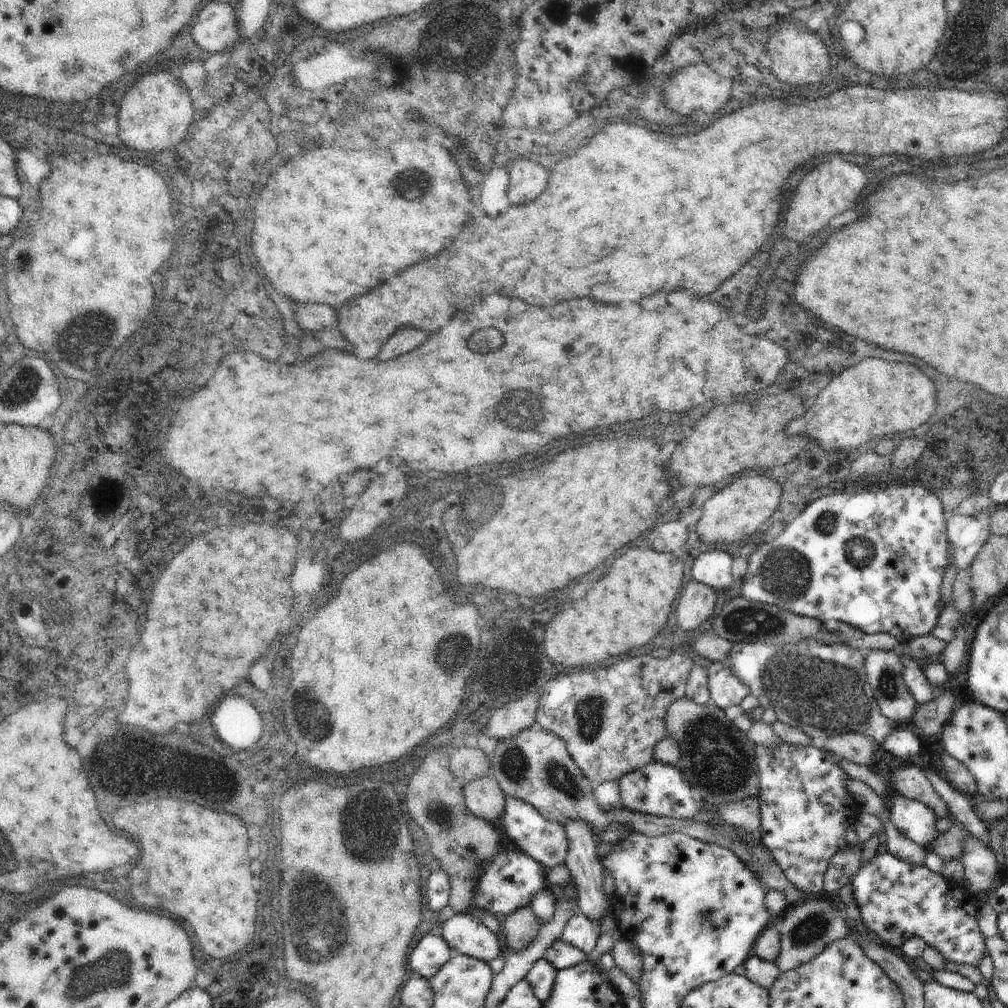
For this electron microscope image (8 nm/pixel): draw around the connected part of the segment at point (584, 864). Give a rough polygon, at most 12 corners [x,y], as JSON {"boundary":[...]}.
{"boundary":[[587,822],[565,826],[577,912],[599,924],[605,868]]}

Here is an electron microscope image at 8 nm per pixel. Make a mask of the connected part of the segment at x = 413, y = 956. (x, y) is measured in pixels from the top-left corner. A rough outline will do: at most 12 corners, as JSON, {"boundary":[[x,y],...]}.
{"boundary":[[425,934],[409,952],[413,974],[431,980],[453,952]]}

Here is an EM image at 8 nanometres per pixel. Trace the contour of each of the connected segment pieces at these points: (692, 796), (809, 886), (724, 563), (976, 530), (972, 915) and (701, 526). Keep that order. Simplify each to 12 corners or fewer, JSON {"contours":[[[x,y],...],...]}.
{"contours":[[[655,760],[619,780],[621,806],[693,818],[703,800],[683,772]],[[755,744],[759,842],[805,896],[859,844],[837,756]],[[709,550],[691,566],[693,582],[717,594],[731,586],[733,558]],[[991,510],[947,518],[953,568],[973,564],[991,536]],[[891,854],[861,864],[861,922],[897,950],[913,936],[979,966],[967,886]],[[739,476],[701,506],[703,544],[769,526],[781,482]]]}

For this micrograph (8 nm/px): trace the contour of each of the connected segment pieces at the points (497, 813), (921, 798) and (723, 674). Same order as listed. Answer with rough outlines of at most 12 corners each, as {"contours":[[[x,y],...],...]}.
{"contours":[[[489,774],[463,786],[465,806],[489,824],[505,810],[505,794]],[[919,768],[895,770],[893,792],[951,818],[945,800]],[[727,662],[707,668],[711,704],[725,710],[749,696]]]}

